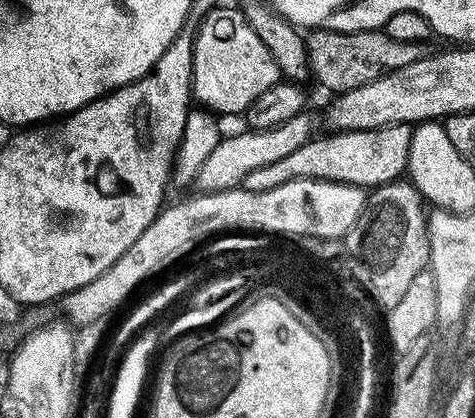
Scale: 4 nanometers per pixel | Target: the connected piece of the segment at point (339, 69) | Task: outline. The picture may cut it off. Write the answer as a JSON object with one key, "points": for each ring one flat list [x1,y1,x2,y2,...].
{"points":[[317,28,307,33,304,45,308,55,308,70,311,79,317,80,332,94,349,92,358,86,366,86,366,82,374,82,374,78,382,78,394,70,402,70,402,66,410,66,410,62,418,62,426,54,424,44,414,42,397,42,382,30,375,32,335,32,325,28]]}

